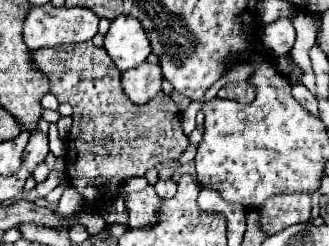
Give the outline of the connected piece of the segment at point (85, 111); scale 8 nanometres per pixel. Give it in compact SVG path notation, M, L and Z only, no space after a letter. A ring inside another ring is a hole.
M91 41L79 43L79 45L59 45L55 49L39 49L33 51L33 61L37 67L49 77L51 93L57 97L59 103L69 103L73 107L73 125L75 129L67 135L67 155L65 155L65 173L67 183L83 197L83 203L91 209L101 209L109 203L113 203L119 195L119 189L125 181L133 177L143 177L149 169L177 161L187 149L189 141L187 135L181 131L179 119L181 113L173 99L163 93L163 97L155 97L151 105L135 105L123 91L121 75L115 65L111 65L111 59L107 57L107 51L103 47L95 47Z

